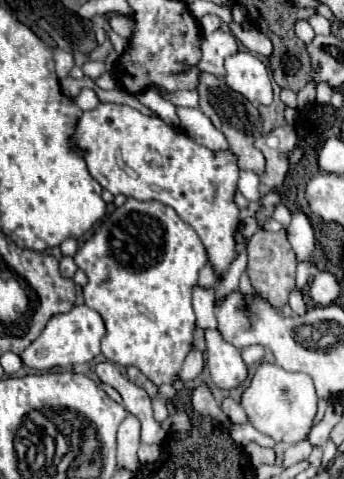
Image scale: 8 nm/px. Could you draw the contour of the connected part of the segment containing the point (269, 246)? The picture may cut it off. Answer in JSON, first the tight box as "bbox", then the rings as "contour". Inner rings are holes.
{"bbox":[247,230,297,310],"contour":[[[285,230],[255,232],[247,244],[247,258],[249,258],[247,274],[249,274],[253,290],[257,292],[257,296],[261,296],[265,302],[269,302],[275,310],[281,310],[287,304],[291,290],[295,288],[295,268],[297,268],[295,252],[287,240],[287,232]]]}

